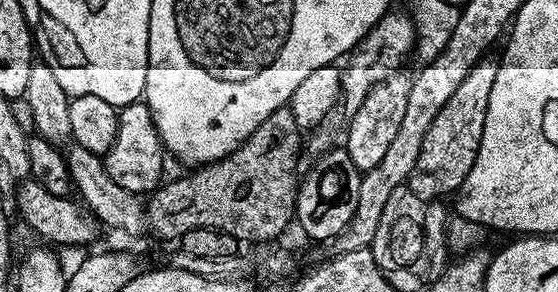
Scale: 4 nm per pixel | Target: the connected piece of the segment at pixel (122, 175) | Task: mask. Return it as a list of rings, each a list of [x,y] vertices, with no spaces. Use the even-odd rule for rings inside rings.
[[[143,101],[129,103],[120,108],[117,116],[115,145],[103,156],[103,162],[111,181],[123,185],[123,189],[138,193],[152,193],[161,186],[165,171],[167,152],[161,145],[161,138],[155,129],[151,109]]]

